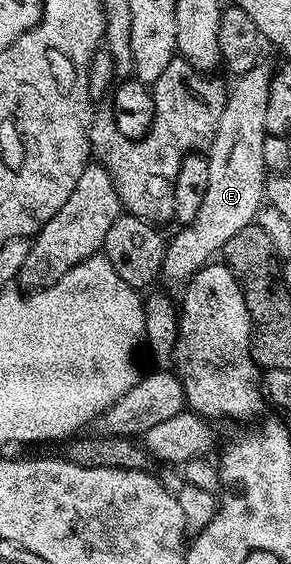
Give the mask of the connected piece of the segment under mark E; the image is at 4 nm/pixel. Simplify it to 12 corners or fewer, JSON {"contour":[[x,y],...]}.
{"contour":[[273,67],[227,91],[194,220],[164,248],[187,283],[262,209]]}

